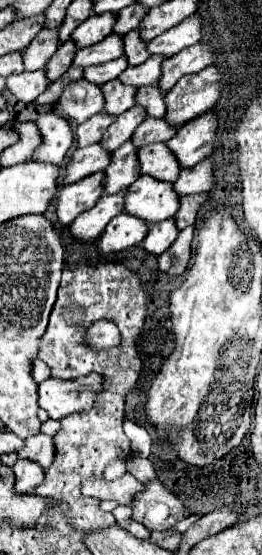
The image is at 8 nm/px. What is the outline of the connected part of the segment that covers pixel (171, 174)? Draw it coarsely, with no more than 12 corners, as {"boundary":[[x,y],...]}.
{"boundary":[[165,143],[141,147],[141,173],[175,183],[181,165]]}

